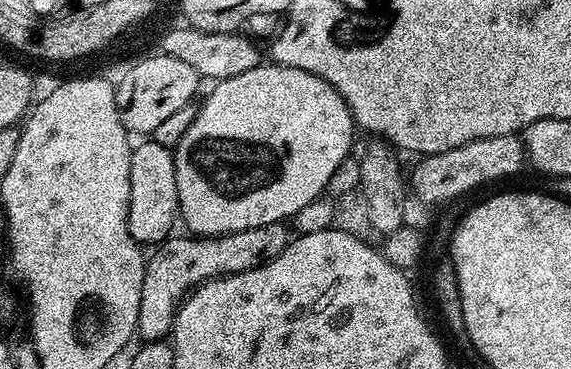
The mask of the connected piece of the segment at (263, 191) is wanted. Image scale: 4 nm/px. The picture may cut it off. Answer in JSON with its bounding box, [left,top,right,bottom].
[174,62,356,236]

